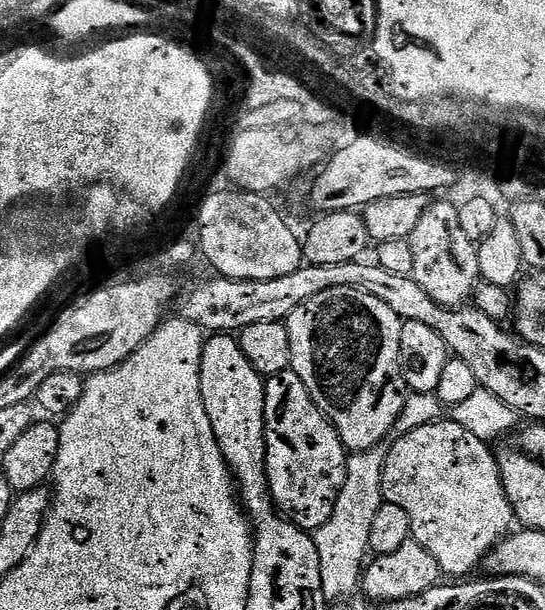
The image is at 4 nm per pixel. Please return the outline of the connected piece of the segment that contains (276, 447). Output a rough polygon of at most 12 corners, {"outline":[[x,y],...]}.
{"outline":[[293,369],[265,380],[266,476],[301,531],[332,517],[348,452]]}

